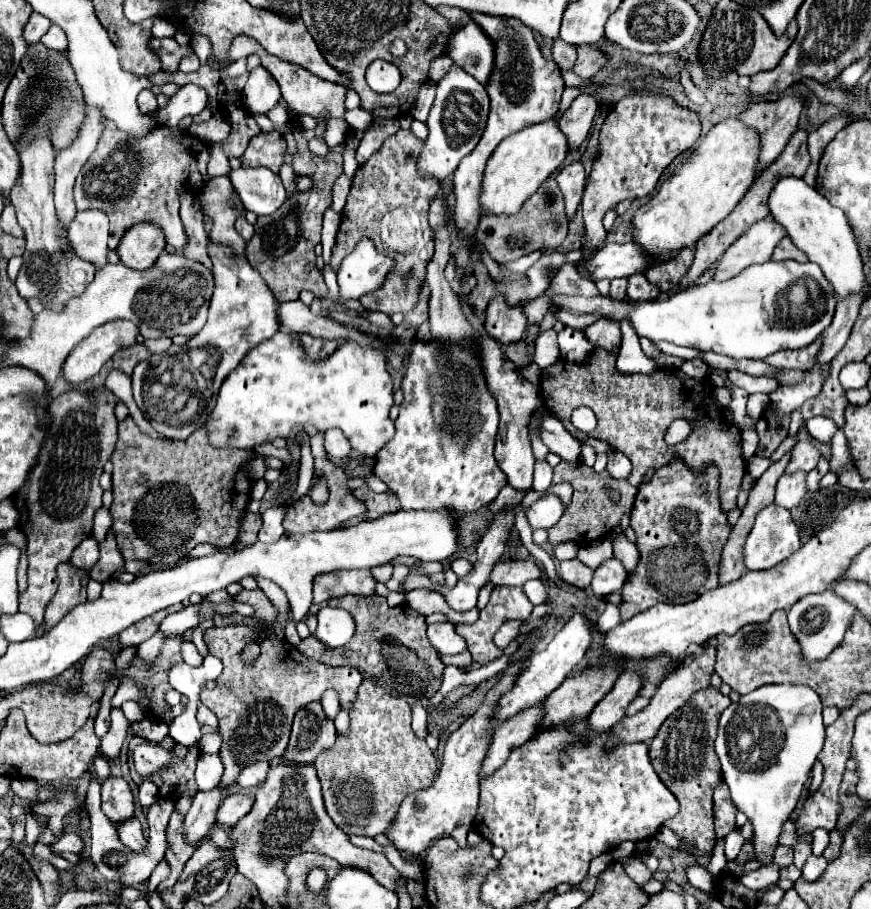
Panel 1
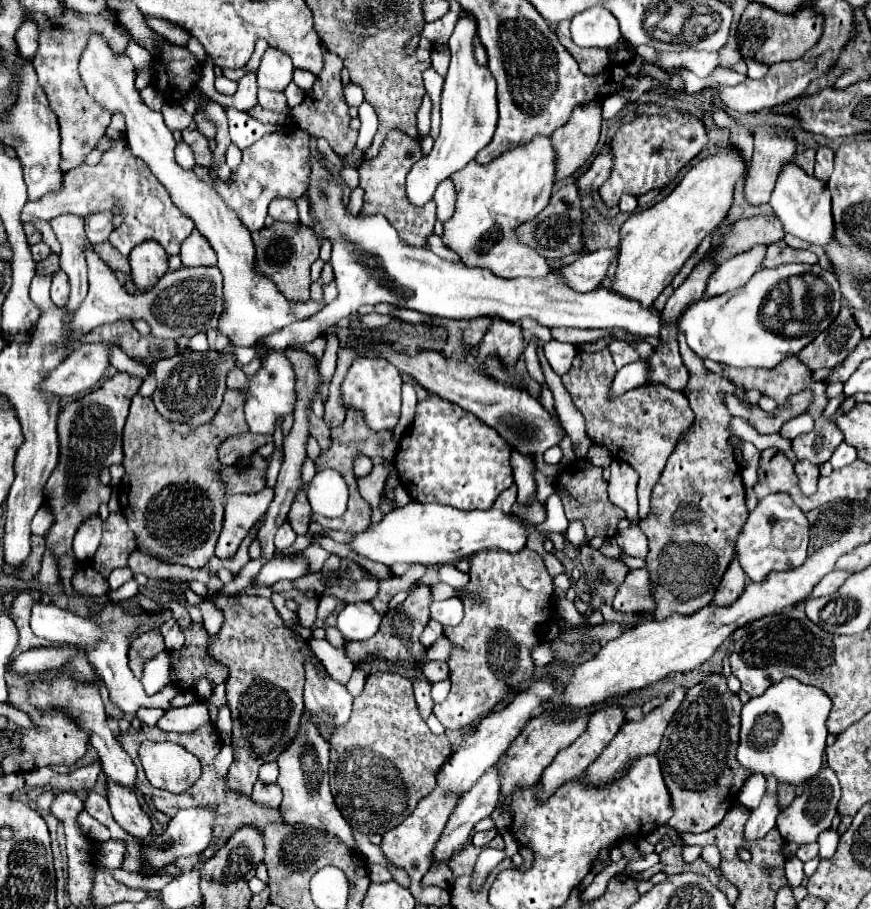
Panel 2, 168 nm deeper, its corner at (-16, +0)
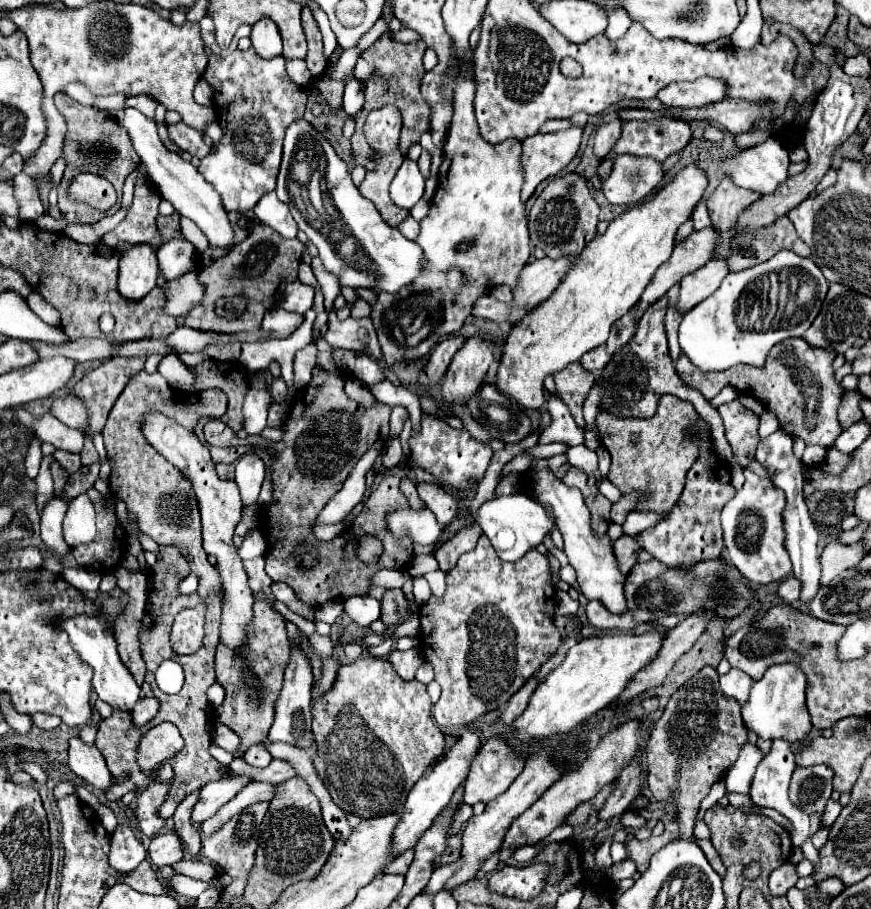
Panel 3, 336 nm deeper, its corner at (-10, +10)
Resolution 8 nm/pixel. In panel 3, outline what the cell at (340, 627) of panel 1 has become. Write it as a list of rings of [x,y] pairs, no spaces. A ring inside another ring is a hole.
[[[352,596],[344,602],[344,612],[358,624],[368,628],[380,618],[380,602],[372,596]]]

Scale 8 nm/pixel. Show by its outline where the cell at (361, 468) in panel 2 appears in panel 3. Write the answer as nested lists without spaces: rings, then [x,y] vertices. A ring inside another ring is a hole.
[[[370,448],[360,458],[360,462],[354,466],[354,470],[350,472],[348,480],[344,482],[342,490],[328,502],[328,506],[320,512],[320,516],[316,518],[316,522],[340,522],[348,512],[352,512],[352,508],[362,502],[362,494],[364,494],[364,476],[366,472],[374,466],[376,458],[378,458],[380,450]]]

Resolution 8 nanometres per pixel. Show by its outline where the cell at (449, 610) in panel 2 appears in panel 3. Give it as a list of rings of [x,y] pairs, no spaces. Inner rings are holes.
[[[434,570],[434,572],[424,574],[424,578],[428,580],[428,584],[432,588],[432,594],[440,598],[444,594],[444,572],[442,570]]]

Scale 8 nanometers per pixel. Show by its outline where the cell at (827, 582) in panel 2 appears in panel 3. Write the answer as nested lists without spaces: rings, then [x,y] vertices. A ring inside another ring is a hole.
[[[788,576],[778,588],[778,596],[782,598],[784,604],[794,604],[798,600],[798,592],[800,592],[800,582],[792,576]]]

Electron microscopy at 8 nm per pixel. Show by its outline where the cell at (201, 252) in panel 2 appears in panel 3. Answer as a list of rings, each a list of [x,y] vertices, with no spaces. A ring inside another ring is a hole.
[[[170,240],[158,250],[156,258],[162,278],[170,282],[170,278],[180,278],[194,266],[196,248],[188,240]]]

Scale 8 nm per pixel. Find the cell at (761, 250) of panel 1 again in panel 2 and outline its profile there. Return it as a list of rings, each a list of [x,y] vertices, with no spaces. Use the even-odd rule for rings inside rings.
[[[760,244],[760,248],[750,248],[748,252],[740,252],[740,256],[732,256],[732,260],[720,264],[708,280],[706,296],[718,296],[746,284],[762,268],[764,252],[766,246]]]

